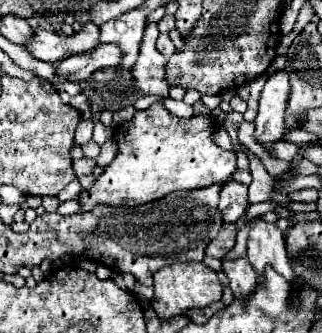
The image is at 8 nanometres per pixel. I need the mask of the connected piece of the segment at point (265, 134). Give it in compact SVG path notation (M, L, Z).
M286 70L274 72L262 90L260 110L256 116L256 140L270 150L270 146L284 134L284 112L290 98L290 76Z

